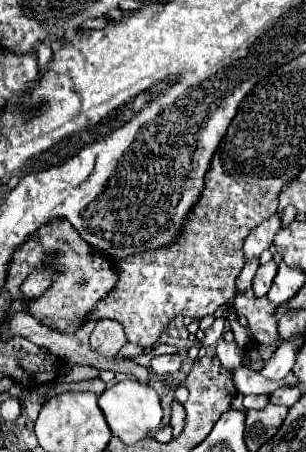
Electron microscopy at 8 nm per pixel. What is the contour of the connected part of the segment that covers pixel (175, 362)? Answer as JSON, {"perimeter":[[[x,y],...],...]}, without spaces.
{"perimeter":[[[157,355],[151,359],[151,371],[155,375],[173,375],[181,369],[181,357],[179,355]]]}

